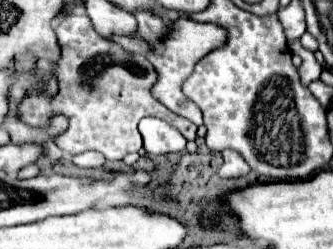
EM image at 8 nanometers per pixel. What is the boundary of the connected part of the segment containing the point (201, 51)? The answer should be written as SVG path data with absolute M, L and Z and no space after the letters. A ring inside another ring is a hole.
M181 16L167 30L167 36L163 40L155 42L155 44L147 44L141 36L127 36L127 38L109 36L107 40L119 44L123 50L127 50L131 54L147 56L147 60L151 60L151 64L153 64L153 68L157 72L157 82L151 86L151 94L155 96L155 100L159 100L171 112L187 118L197 126L203 124L202 112L196 104L183 96L181 84L191 74L197 60L201 60L209 50L221 48L227 42L227 30L225 28L219 28L217 24L211 24L211 22L197 22L197 20L191 20L189 16Z

